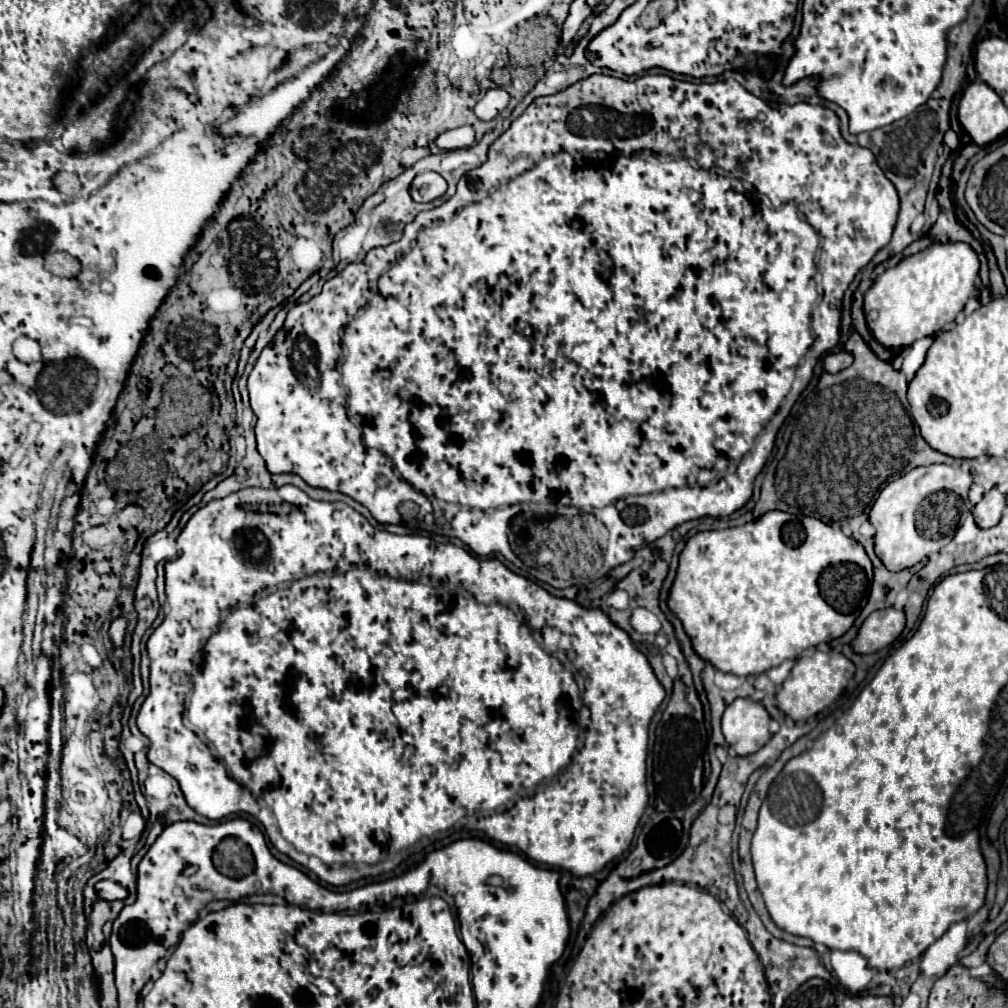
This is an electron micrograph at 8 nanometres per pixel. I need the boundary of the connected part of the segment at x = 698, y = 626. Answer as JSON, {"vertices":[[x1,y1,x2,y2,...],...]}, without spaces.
{"vertices":[[771,511,771,513,765,513,759,519,755,519,751,523,745,523,741,527,731,527,731,529,723,529,723,531,701,531,697,535,693,535,687,541,687,545,685,545,681,557,679,557,677,577,675,577,671,593,669,593,669,609,683,621,683,627,685,627,687,635,691,637,693,649,697,651,697,655,701,659,709,661,715,669,725,671,725,673,759,675,759,673,765,673,771,667,777,667,785,659,797,659,809,647,815,647,815,645,819,645,823,641,833,641,833,639,841,637,853,625,853,621,859,617,863,605,867,603,872,578,873,566,871,561,869,561,869,557,867,557,867,553,865,553,865,549,863,549,863,545,857,543,855,539,847,537,841,529,833,529,831,525,823,523,817,517]]}

